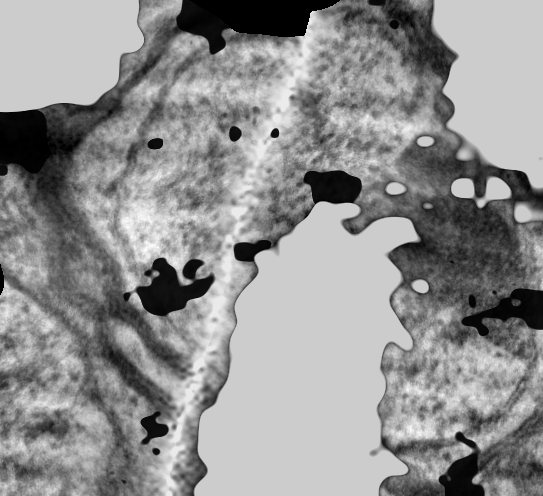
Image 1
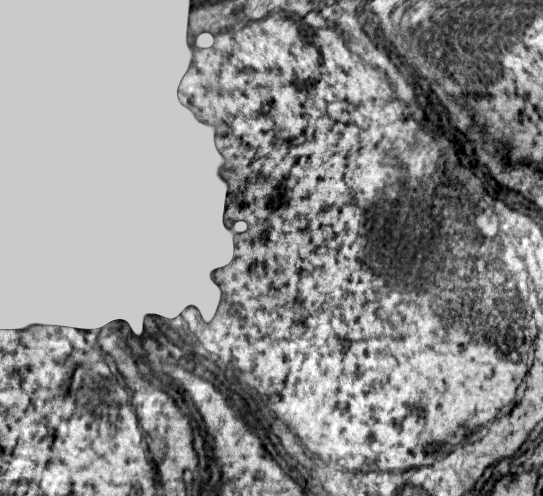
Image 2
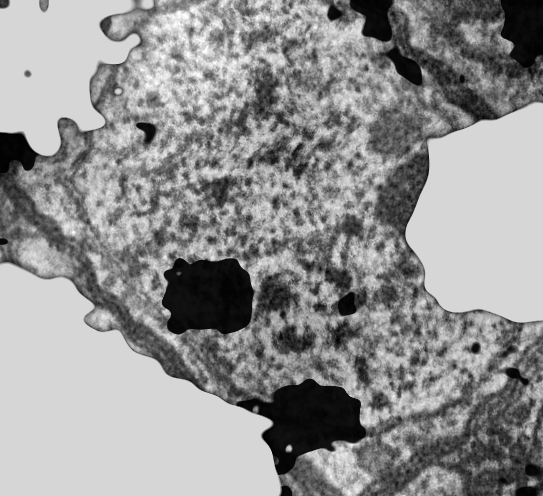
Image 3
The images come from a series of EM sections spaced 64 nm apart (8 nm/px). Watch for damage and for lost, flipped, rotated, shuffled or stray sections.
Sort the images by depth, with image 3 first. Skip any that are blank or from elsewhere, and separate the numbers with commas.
3, 1, 2

